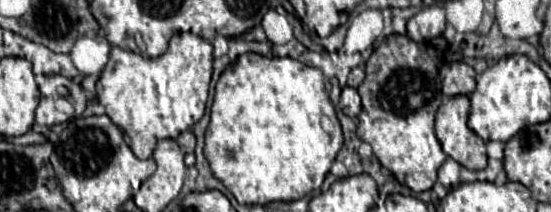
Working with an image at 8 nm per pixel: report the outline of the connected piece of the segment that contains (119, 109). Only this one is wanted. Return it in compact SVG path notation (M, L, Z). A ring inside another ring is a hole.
M176 33L170 47L156 59L146 59L120 47L110 47L110 57L96 81L98 103L128 137L138 159L152 157L156 141L176 139L200 121L208 101L212 77L212 45L192 33Z

